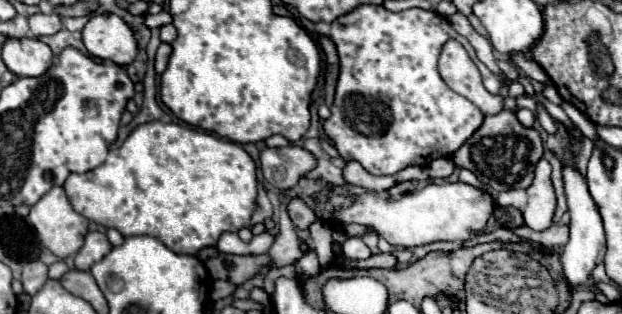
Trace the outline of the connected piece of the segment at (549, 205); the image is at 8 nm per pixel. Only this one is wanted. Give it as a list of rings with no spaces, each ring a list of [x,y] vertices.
[[[546,158],[538,162],[534,170],[534,179],[529,188],[526,189],[528,201],[522,216],[526,226],[532,230],[548,230],[554,224],[554,210],[556,210],[557,199],[552,184],[552,166]]]

